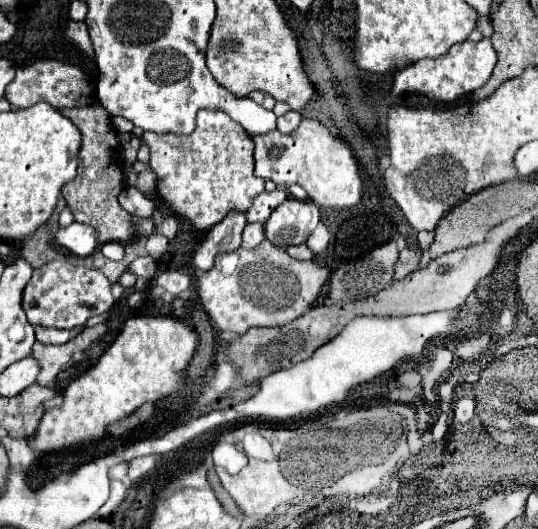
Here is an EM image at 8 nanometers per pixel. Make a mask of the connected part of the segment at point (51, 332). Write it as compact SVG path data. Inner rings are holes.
M35 327L37 341L45 343L45 345L63 345L63 343L75 339L81 331L83 331L83 327L79 327L79 329L41 329L41 327Z

